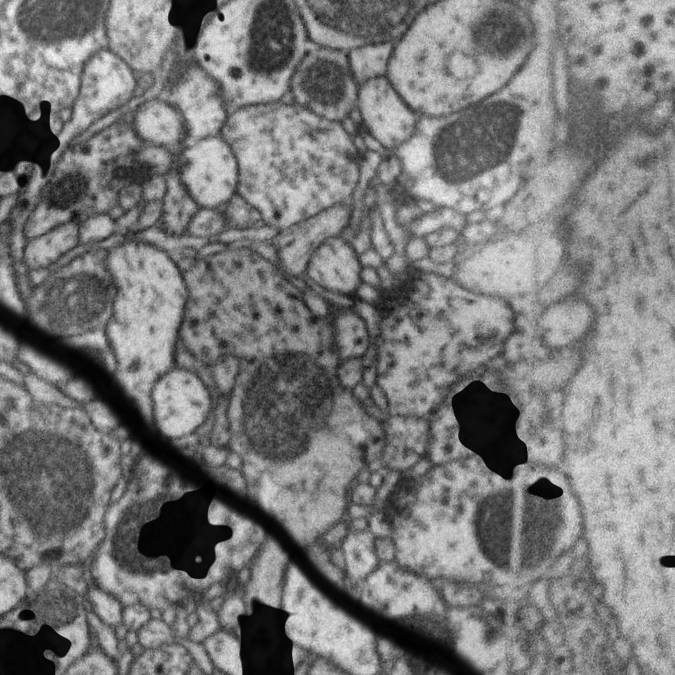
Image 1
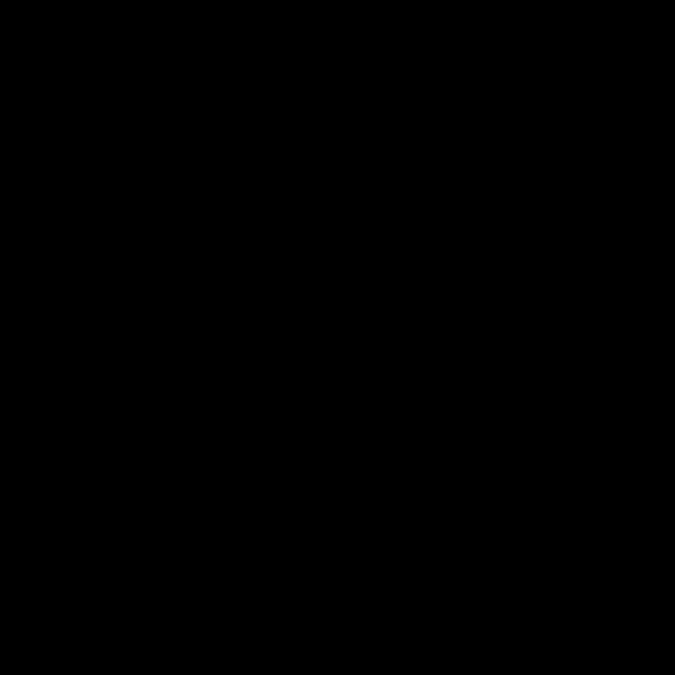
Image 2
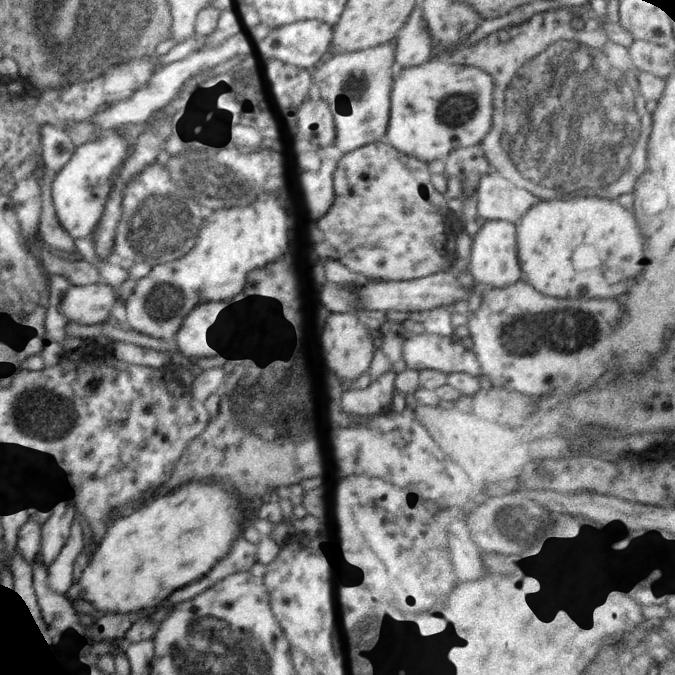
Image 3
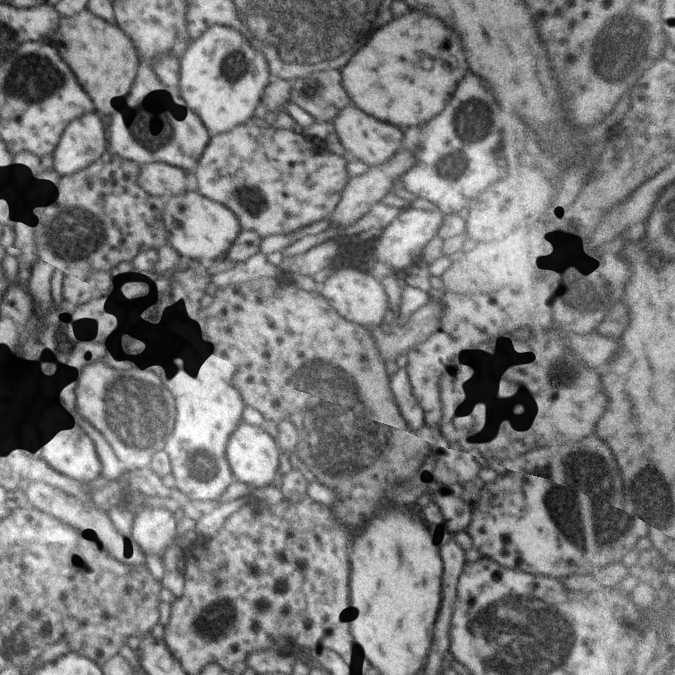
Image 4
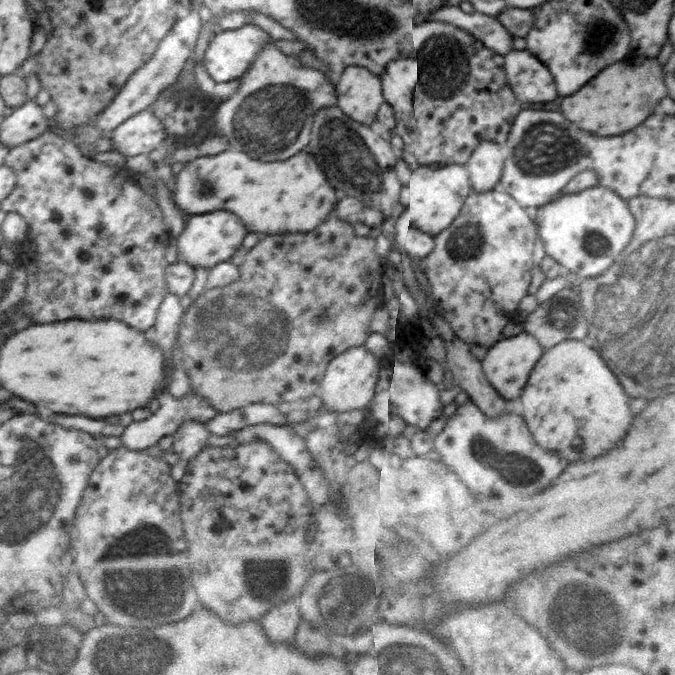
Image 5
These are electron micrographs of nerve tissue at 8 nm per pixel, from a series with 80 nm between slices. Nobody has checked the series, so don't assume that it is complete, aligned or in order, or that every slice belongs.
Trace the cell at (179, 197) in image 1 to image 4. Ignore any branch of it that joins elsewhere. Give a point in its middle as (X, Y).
(189, 286)

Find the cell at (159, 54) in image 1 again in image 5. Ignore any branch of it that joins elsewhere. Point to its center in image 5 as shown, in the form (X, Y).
(621, 97)

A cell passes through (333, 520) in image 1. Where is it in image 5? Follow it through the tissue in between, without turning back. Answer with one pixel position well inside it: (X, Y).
(300, 300)

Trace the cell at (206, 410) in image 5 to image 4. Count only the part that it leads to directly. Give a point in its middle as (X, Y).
(458, 514)

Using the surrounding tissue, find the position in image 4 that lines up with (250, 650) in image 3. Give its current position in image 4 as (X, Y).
(526, 609)

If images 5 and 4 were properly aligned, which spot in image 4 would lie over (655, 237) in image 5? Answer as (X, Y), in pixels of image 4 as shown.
(232, 5)

